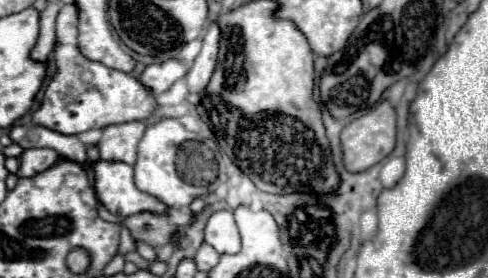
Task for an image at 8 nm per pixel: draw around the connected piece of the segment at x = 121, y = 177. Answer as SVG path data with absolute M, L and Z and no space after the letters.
M99 159L91 163L95 175L95 195L97 201L109 209L113 215L133 215L143 209L163 213L167 205L159 199L139 191L133 183L133 167L123 161L105 161Z

